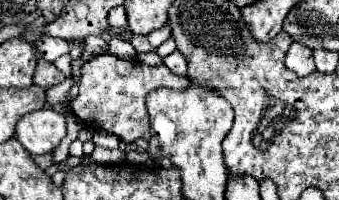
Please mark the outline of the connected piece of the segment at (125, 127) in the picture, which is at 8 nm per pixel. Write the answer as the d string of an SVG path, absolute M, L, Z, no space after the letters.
M101 53L91 57L83 67L83 77L79 85L79 95L71 101L71 111L85 123L97 131L107 131L117 135L125 143L133 143L135 139L151 137L149 115L145 107L145 95L157 87L173 87L185 89L189 85L187 77L175 75L165 65L149 67L137 59L119 59L111 53Z

